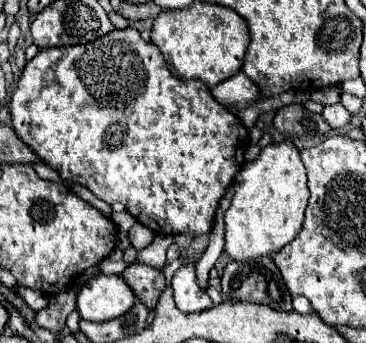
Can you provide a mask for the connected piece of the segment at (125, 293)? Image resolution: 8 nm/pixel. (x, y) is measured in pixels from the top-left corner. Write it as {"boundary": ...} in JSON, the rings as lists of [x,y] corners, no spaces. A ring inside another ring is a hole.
{"boundary":[[[94,275],[78,291],[76,307],[84,321],[110,321],[124,315],[136,303],[136,295],[120,275]]]}

